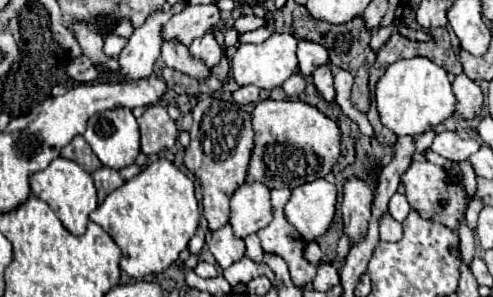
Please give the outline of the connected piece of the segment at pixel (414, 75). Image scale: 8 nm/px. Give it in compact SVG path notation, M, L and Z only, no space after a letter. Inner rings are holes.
M426 57L400 59L392 63L376 85L376 103L380 121L396 135L422 135L432 127L444 123L456 111L456 97L448 73Z

